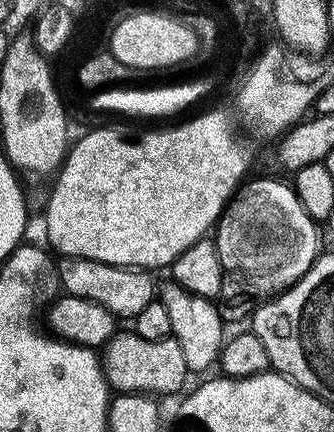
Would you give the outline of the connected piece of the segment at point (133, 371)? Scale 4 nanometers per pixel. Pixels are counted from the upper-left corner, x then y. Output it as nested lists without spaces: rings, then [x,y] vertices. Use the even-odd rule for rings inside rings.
[[[133,331],[125,332],[115,336],[104,349],[106,378],[115,393],[163,398],[162,396],[176,395],[192,380],[180,342],[174,338],[164,342],[144,342],[144,338],[140,338]]]

